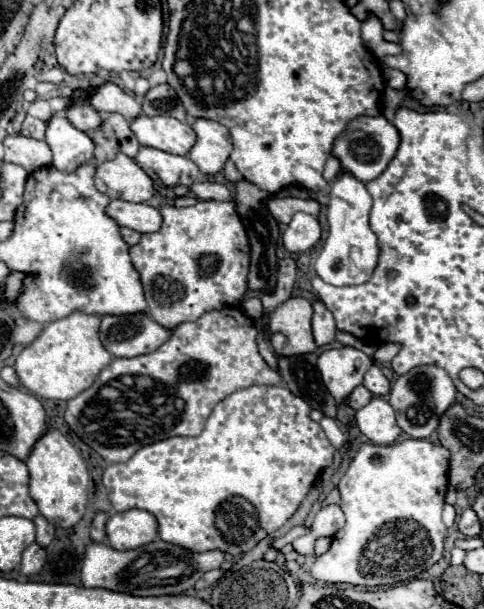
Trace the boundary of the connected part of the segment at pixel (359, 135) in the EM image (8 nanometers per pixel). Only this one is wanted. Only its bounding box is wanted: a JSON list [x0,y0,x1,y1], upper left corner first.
[332,115,400,181]

